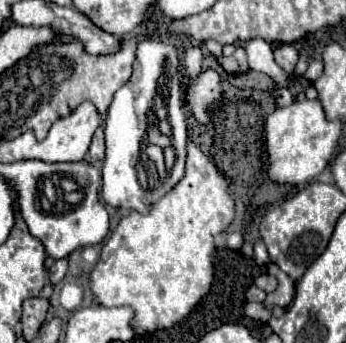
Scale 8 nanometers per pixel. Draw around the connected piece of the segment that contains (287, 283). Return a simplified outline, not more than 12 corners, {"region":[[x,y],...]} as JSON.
{"region":[[275,264],[268,272],[277,278],[279,287],[267,295],[265,307],[291,305],[295,283]]}

